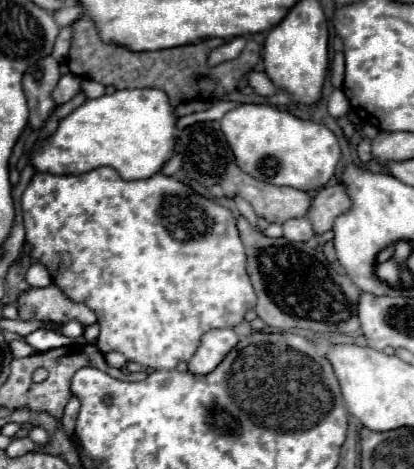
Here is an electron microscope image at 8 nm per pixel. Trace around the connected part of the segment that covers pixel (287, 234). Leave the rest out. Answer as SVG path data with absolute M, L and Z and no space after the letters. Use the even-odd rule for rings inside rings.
M301 217L301 219L291 219L291 221L285 221L283 223L283 237L289 239L289 241L309 241L313 237L313 227L309 223L307 217Z

